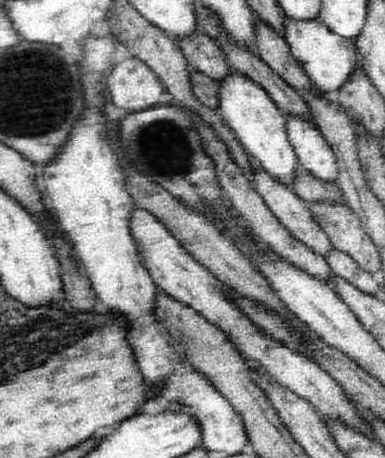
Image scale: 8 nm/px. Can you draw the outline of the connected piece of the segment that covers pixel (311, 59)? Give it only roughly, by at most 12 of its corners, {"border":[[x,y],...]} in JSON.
{"border":[[285,19],[311,83],[338,91],[357,67],[356,38],[318,19]]}

